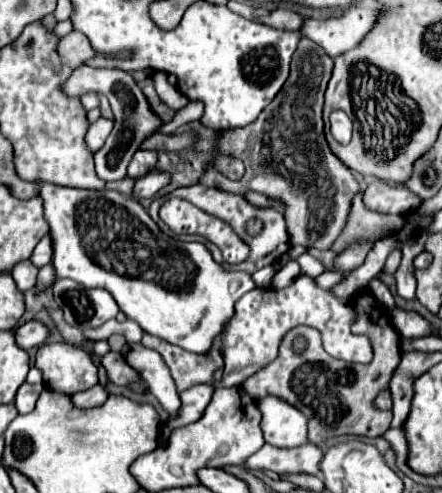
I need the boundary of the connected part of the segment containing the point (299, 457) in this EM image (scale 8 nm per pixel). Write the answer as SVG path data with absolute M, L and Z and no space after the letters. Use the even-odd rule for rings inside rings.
M307 442L303 448L283 448L283 450L271 444L265 444L259 452L249 456L249 460L245 460L243 466L255 472L271 470L279 476L301 474L301 472L321 476L321 470L319 470L321 458L323 458L323 452L311 442Z

